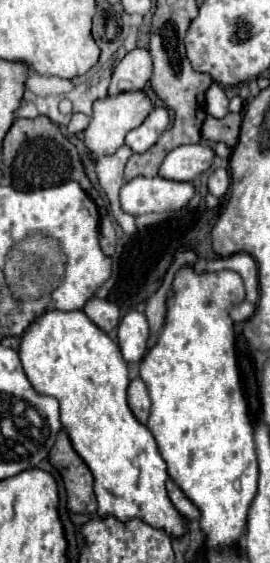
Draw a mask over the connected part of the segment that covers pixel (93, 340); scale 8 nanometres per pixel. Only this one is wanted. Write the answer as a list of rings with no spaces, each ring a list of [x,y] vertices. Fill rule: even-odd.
[[[46,310],[42,312],[22,334],[18,356],[24,366],[24,374],[30,380],[32,388],[42,396],[52,396],[60,404],[60,422],[72,442],[72,448],[90,468],[94,476],[94,492],[98,498],[98,514],[112,514],[118,520],[140,518],[154,528],[164,528],[172,536],[184,534],[184,518],[172,506],[166,494],[166,462],[162,460],[156,440],[150,430],[136,420],[126,402],[128,390],[128,368],[120,356],[118,344],[100,330],[82,310],[62,312]]]

